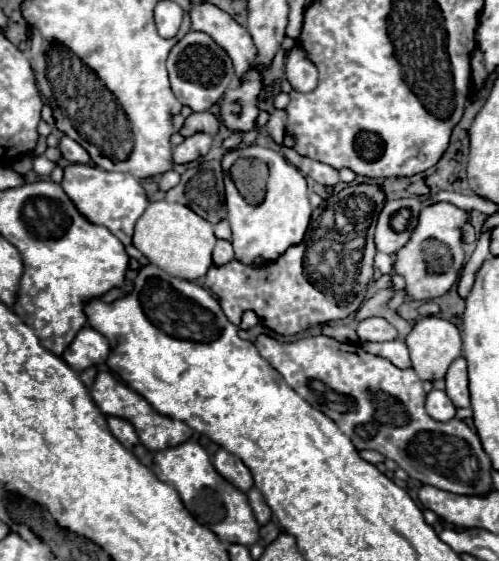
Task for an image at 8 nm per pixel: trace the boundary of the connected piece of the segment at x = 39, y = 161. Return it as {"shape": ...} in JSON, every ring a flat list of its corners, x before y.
{"shape":[[40,155,40,157,34,159,34,171,36,171,38,175,50,175,54,167,56,167,56,165,54,165,52,161,48,161,44,155]]}

